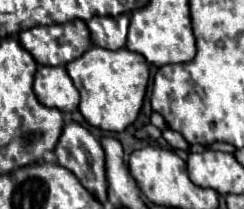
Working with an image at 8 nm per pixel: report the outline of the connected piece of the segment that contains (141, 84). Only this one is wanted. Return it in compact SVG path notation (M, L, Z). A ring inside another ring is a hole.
M93 46L81 58L69 62L67 72L81 94L79 110L91 126L107 132L121 132L137 120L149 82L149 66L141 54L127 48L113 52Z

